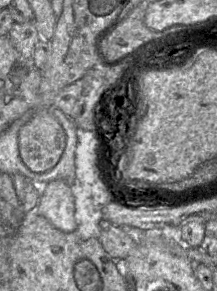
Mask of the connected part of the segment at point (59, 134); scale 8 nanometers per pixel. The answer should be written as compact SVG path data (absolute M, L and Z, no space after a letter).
M32 109L33 117L20 130L21 157L35 172L44 172L55 166L65 147L65 132L50 113L52 109Z

